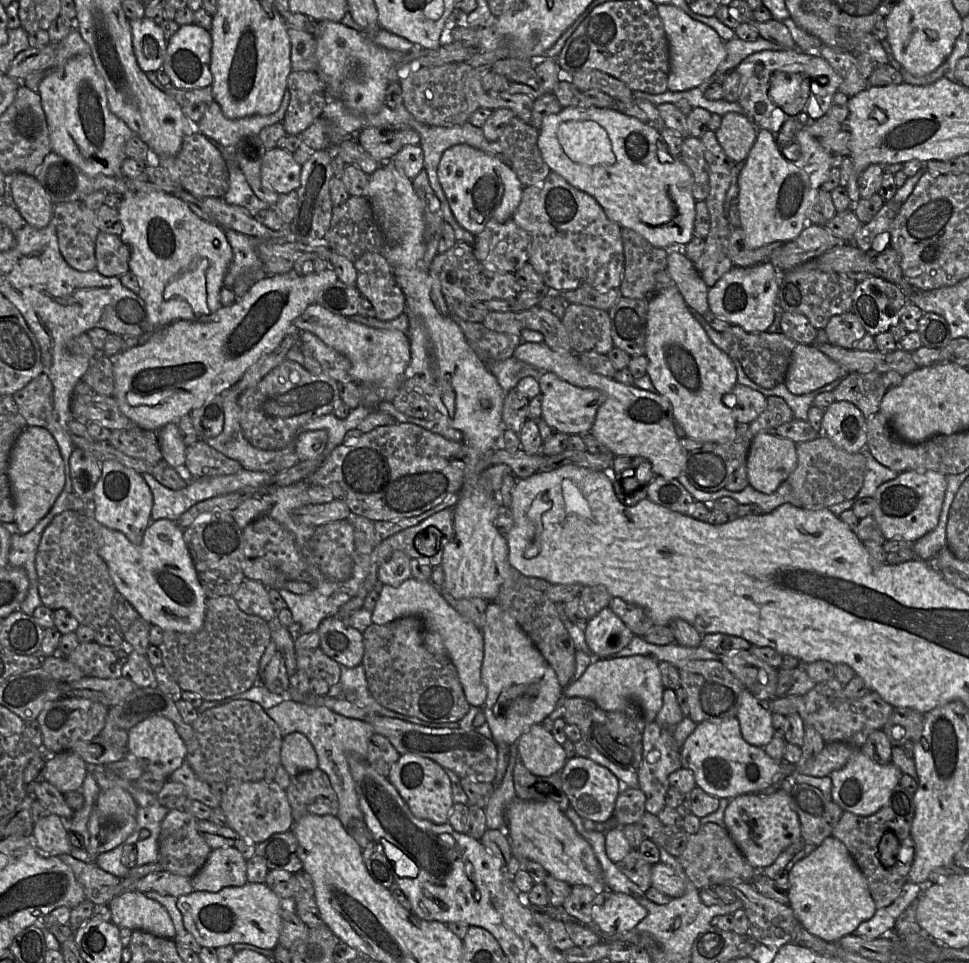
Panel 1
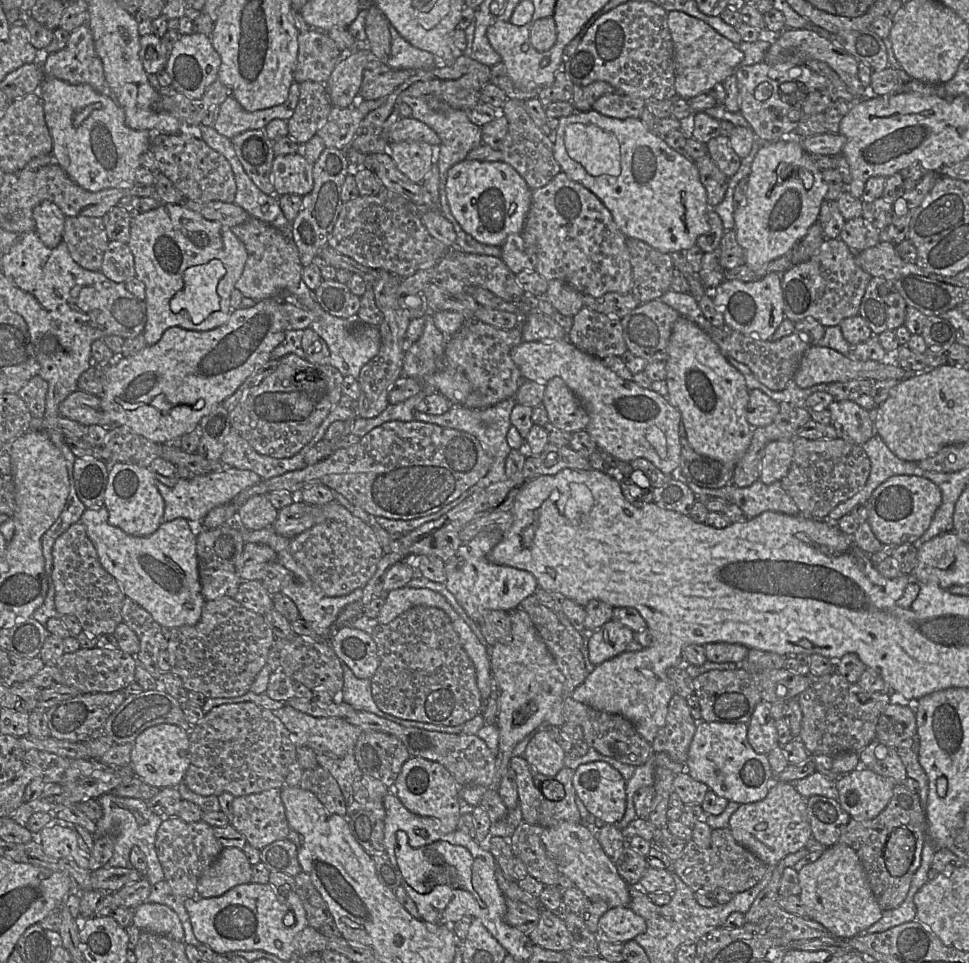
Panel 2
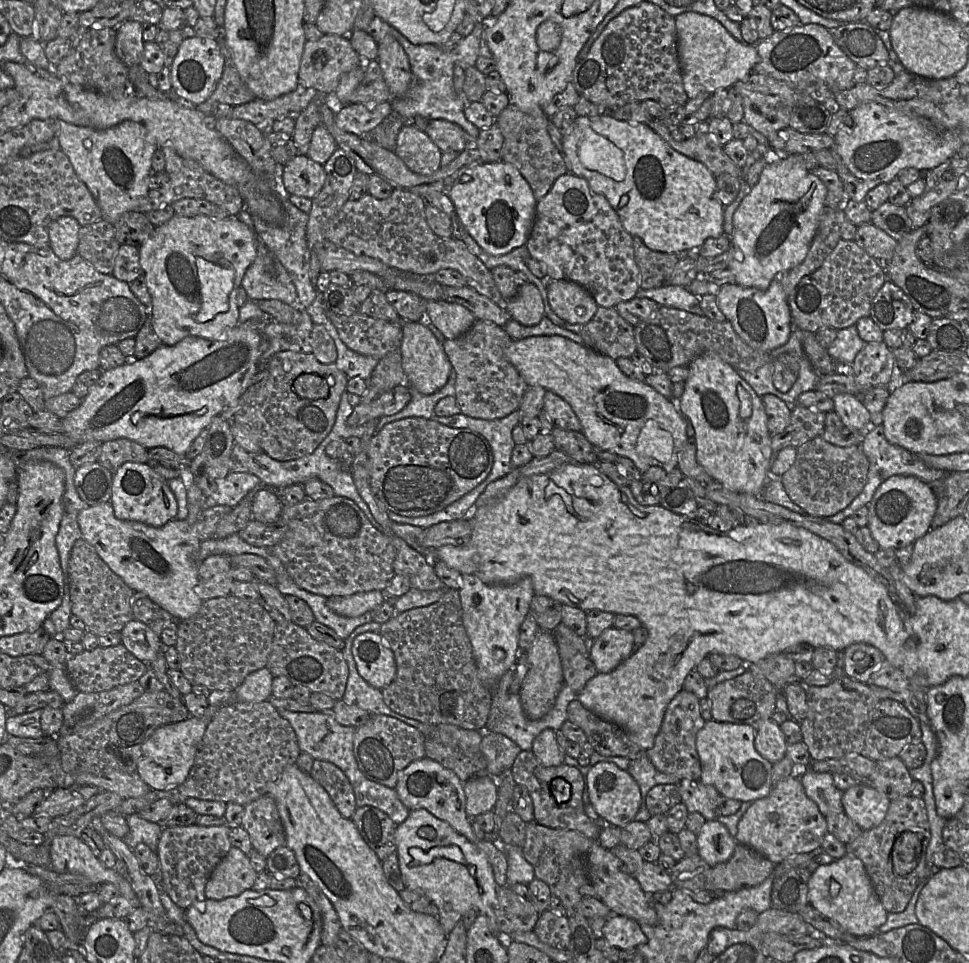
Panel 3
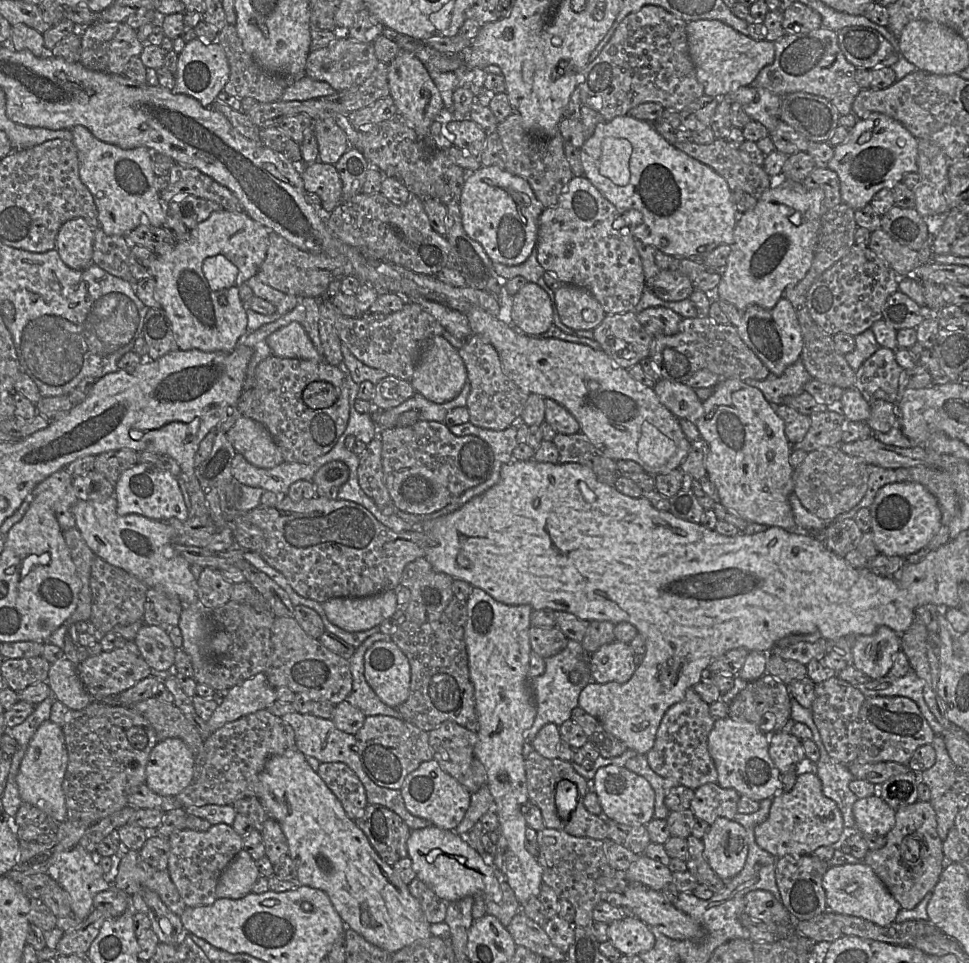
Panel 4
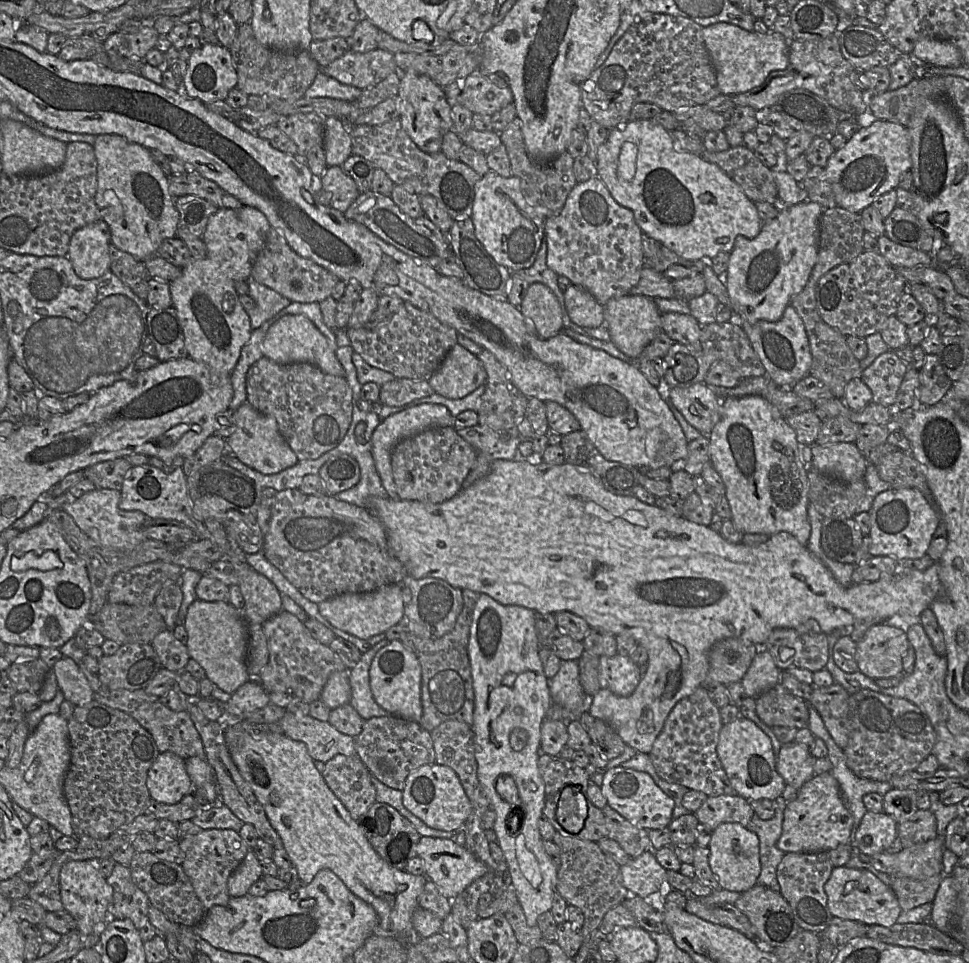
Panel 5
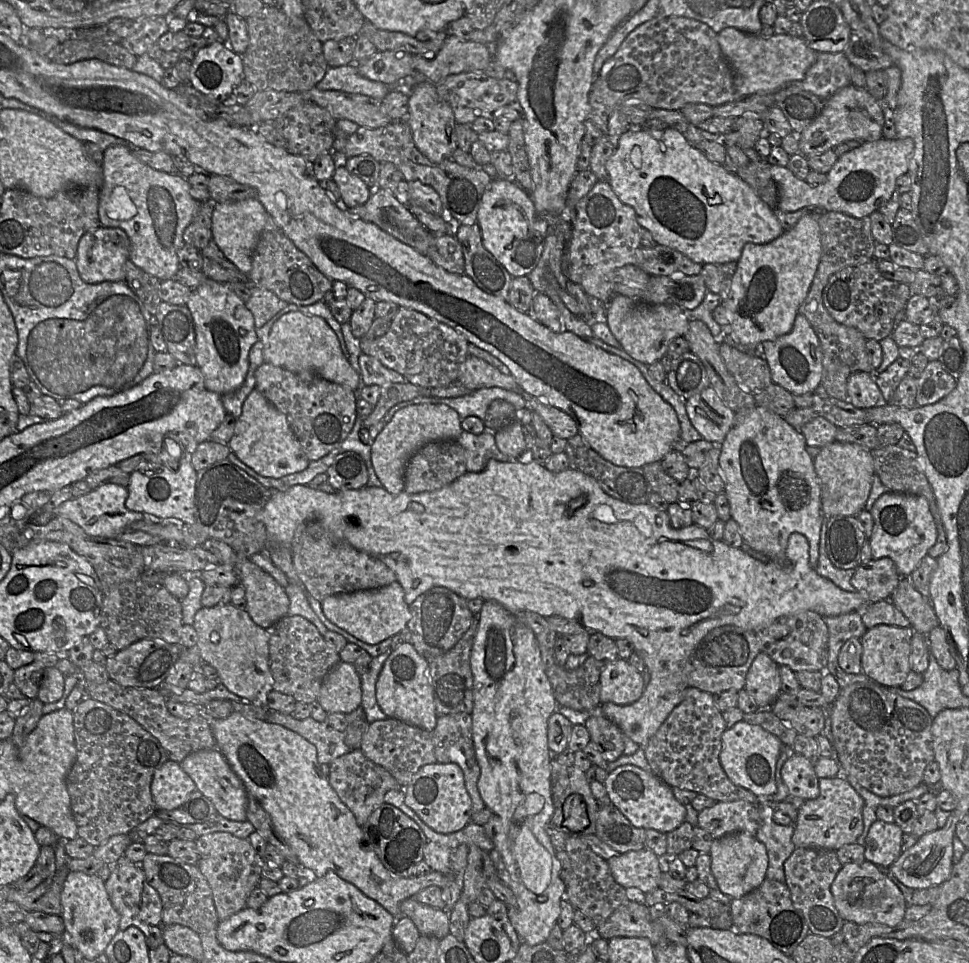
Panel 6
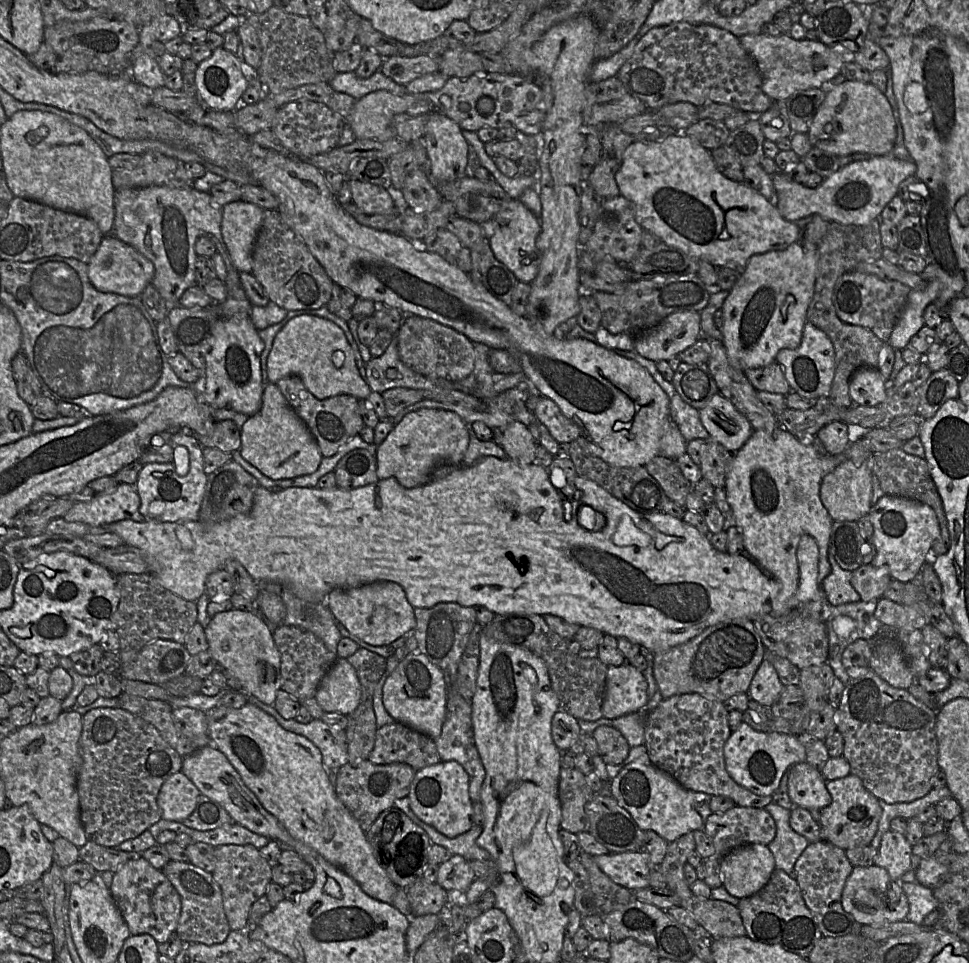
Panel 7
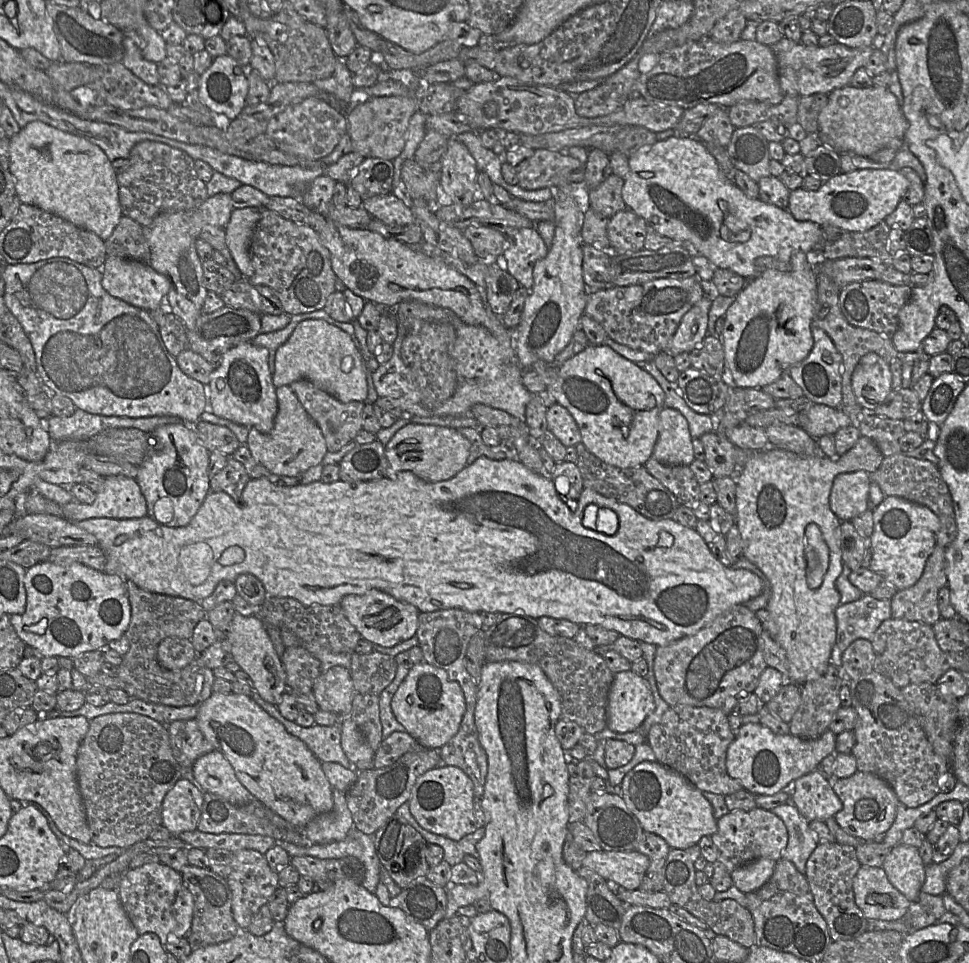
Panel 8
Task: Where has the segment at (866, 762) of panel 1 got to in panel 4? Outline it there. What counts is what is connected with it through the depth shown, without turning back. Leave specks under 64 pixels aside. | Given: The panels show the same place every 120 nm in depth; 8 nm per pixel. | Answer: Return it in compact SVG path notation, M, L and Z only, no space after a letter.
M879 795L858 798L853 805L857 832L873 836L886 836L895 825L896 811Z

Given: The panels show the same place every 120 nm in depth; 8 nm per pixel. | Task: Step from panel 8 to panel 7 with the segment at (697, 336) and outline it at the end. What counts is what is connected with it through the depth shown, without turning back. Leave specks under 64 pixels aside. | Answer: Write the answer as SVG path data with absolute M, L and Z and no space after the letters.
M698 311L669 314L656 326L634 336L634 351L653 360L669 360L692 346L701 335Z

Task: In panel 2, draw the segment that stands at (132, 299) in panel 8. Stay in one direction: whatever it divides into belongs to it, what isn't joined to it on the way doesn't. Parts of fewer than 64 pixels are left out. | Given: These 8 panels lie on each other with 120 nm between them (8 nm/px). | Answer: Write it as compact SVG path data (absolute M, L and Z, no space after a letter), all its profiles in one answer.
M43 201L33 209L35 231L49 248L57 247L62 241L66 216L50 201Z

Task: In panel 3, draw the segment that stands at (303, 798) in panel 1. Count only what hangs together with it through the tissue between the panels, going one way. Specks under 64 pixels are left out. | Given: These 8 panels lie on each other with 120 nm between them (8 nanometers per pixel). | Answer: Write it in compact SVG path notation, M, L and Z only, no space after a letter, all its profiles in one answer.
M314 759L309 774L327 791L341 815L346 819L352 818L357 809L356 799L345 773L331 762Z

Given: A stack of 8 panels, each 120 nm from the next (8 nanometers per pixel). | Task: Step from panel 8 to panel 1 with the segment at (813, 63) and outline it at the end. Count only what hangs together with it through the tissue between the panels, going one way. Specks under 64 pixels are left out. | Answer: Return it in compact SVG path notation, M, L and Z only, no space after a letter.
M657 5L669 45L670 72L667 88L678 92L698 87L707 81L727 56L725 41L708 25L692 19L674 5Z

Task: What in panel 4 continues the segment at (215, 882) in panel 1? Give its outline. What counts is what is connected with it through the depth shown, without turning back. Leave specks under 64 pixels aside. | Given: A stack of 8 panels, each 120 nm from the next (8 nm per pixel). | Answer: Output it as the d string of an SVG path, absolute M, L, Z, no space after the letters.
M242 849L219 877L216 897L241 899L252 892L252 887L259 876L255 860Z

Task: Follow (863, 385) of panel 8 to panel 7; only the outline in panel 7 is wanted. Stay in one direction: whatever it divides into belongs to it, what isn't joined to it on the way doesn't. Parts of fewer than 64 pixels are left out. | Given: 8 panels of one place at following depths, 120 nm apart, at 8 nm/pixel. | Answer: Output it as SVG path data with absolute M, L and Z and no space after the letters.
M860 367L849 380L849 395L854 405L873 407L881 404L887 397L888 381L877 368Z

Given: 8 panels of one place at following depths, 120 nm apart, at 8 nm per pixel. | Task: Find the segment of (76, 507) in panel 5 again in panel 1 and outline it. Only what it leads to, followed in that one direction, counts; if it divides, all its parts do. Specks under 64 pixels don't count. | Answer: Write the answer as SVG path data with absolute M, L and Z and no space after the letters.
M87 503L89 506L89 510L86 511L77 511L77 512L83 512L87 518L89 519L93 530L95 532L95 538L97 542L98 547L98 553L101 556L101 558L106 563L109 574L114 582L114 585L116 587L116 590L118 593L120 593L136 610L137 612L151 625L158 626L162 628L164 631L176 631L176 632L182 632L182 633L196 633L200 631L203 627L205 615L206 615L206 602L207 602L207 596L205 594L205 591L199 581L191 554L189 552L189 549L184 541L183 538L183 529L177 524L177 522L169 520L169 519L160 519L156 521L151 521L149 526L147 527L144 536L143 541L139 545L135 545L131 543L127 537L121 533L120 531L110 529L101 523L99 523L94 515L92 510L92 504Z

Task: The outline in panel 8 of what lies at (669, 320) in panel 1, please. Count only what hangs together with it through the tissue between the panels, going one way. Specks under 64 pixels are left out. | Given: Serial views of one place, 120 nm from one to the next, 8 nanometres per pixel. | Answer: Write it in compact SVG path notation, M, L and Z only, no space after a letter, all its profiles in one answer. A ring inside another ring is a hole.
M860 436L856 444L845 454L827 457L817 454L798 456L792 452L774 446L757 450L744 465L740 476L736 479L736 515L741 539L743 556L752 562L765 575L770 595L766 609L776 623L778 633L775 641L785 650L789 661L789 680L799 686L805 682L823 676L831 663L831 652L836 641L837 621L835 610L840 605L840 593L836 588L836 580L840 576L844 562L839 546L841 520L831 510L829 499L835 477L844 472L859 470L872 473L876 471L884 459L877 445L868 437ZM809 523L816 523L830 550L830 561L823 582L818 589L810 589L807 585L807 561L805 557L805 528Z

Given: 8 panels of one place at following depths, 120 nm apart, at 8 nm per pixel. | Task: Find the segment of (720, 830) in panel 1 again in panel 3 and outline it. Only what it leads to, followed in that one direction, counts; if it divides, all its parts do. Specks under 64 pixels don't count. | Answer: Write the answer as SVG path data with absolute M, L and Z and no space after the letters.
M738 843L733 855L727 862L714 866L706 863L699 854L692 856L685 855L683 859L676 862L671 870L671 879L673 886L682 888L689 893L701 890L723 890L730 892L761 884L766 878L772 875L774 868L775 864L769 859L753 849Z

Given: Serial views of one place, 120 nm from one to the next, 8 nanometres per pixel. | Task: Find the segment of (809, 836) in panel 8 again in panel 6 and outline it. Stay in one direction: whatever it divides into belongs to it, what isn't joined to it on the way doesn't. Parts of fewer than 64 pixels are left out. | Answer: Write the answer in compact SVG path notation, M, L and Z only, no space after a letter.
M757 805L762 825L755 837L762 842L768 854L766 879L785 882L784 863L796 849L792 841L794 825L780 825L773 820L773 810L768 805Z

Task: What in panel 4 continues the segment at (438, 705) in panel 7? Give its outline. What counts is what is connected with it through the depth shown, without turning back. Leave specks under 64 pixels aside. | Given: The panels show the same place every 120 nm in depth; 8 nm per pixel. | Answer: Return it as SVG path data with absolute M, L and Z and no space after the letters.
M393 641L375 642L364 656L364 677L386 705L397 709L409 697L411 668Z

